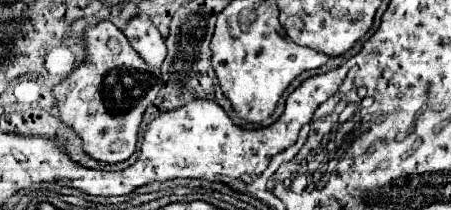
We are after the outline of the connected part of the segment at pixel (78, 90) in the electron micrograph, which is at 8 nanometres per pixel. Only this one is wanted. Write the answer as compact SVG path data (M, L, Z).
M110 21L84 29L82 39L88 55L80 67L52 89L56 97L54 109L58 119L82 139L84 153L102 163L120 163L134 153L142 115L162 85L160 69L150 67Z

